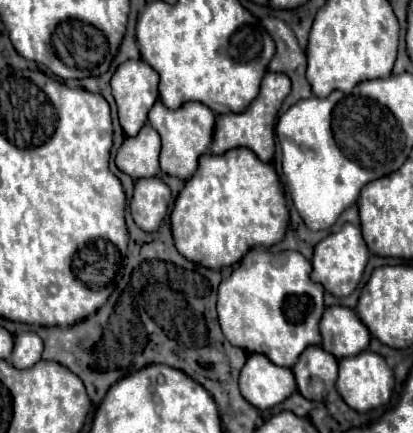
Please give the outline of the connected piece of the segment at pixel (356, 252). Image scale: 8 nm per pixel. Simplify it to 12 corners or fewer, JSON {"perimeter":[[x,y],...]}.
{"perimeter":[[345,224],[315,246],[311,278],[349,296],[367,266],[361,230]]}

